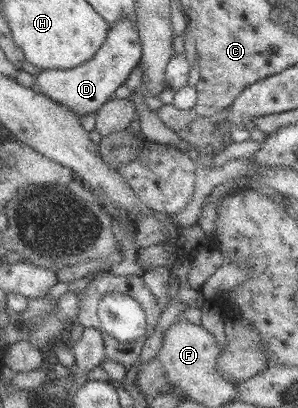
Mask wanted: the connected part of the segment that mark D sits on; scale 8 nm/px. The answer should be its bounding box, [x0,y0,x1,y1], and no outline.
[34,17,142,117]

